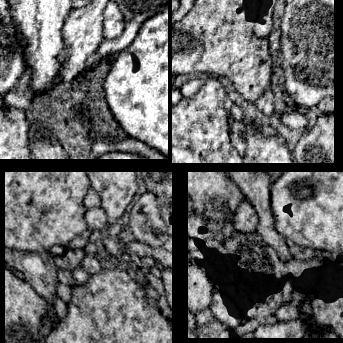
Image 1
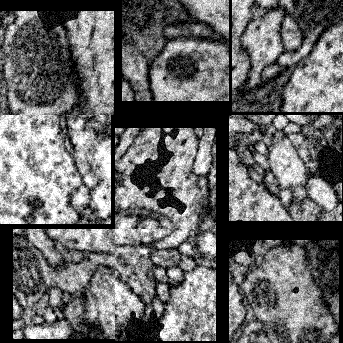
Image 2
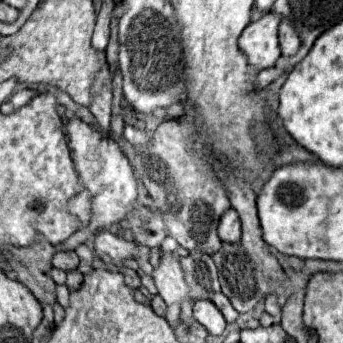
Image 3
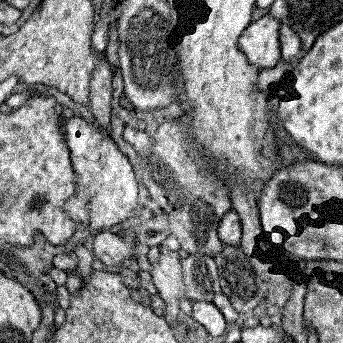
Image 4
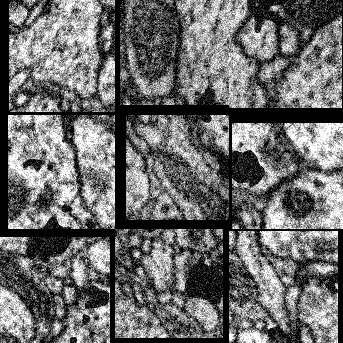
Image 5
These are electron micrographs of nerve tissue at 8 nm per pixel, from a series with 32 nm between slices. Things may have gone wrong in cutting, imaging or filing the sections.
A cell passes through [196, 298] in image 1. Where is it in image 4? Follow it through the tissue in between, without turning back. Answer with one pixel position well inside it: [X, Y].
[167, 275]

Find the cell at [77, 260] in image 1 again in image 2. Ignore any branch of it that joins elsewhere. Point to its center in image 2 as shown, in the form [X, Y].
[167, 259]

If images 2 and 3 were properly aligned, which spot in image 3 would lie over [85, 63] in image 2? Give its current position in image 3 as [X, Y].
[200, 53]

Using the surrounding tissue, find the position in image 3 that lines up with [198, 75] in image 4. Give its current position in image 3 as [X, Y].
[198, 75]

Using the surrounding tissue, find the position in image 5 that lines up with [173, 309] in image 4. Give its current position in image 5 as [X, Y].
[167, 303]

